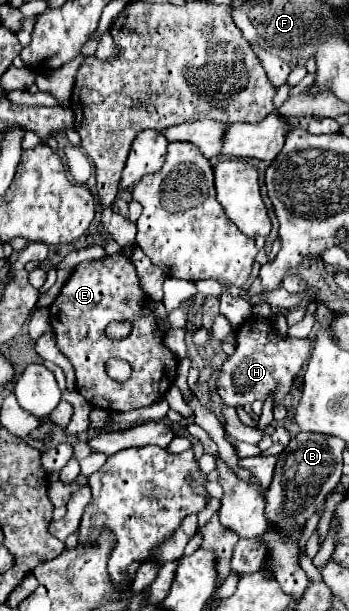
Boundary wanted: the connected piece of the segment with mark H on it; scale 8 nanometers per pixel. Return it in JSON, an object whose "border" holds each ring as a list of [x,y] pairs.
{"border":[[[249,317],[243,323],[243,329],[237,331],[235,353],[223,363],[219,371],[217,391],[227,407],[247,407],[257,399],[263,401],[269,391],[275,391],[275,401],[281,403],[309,353],[311,339],[281,337],[271,331],[271,321]]]}

